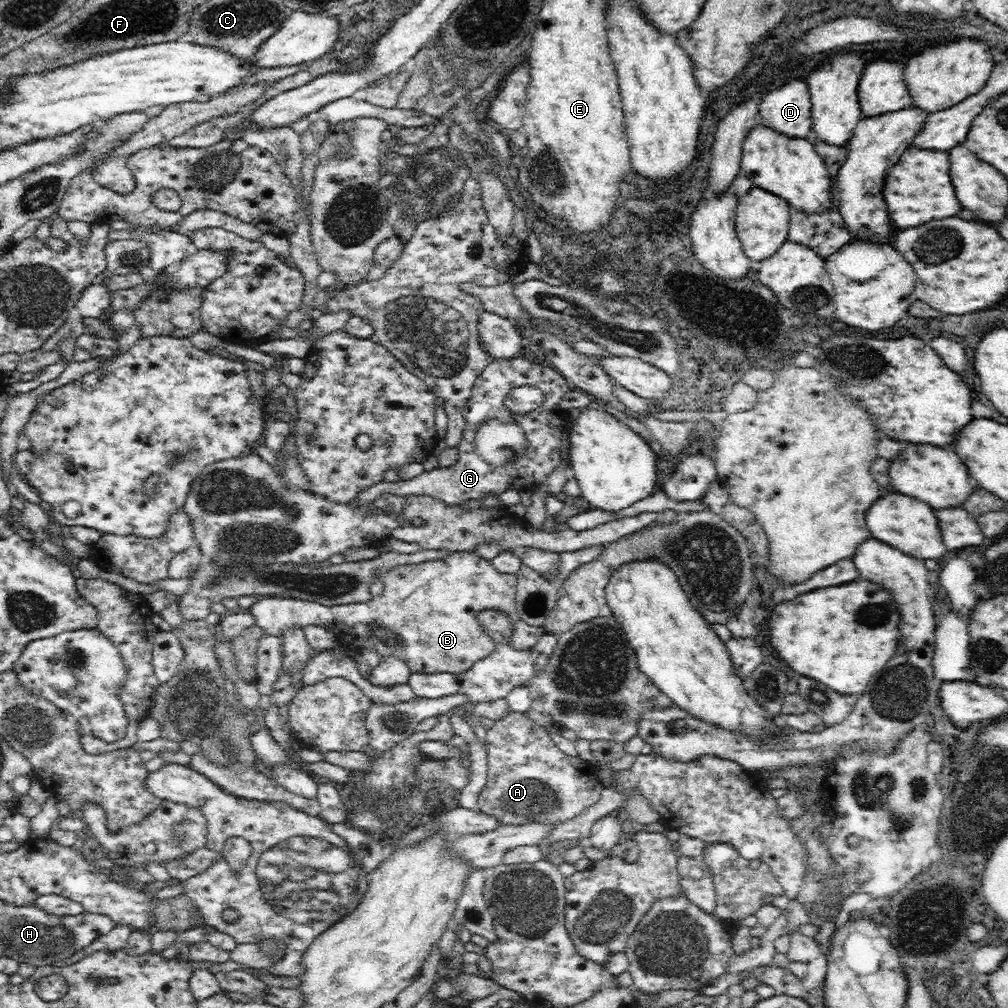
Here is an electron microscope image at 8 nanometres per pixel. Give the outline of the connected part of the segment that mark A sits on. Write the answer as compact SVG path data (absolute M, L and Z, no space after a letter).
M513 711L487 731L484 739L487 756L510 756L510 758L487 758L487 782L477 800L479 810L492 815L504 824L521 825L527 822L561 823L582 814L601 797L602 783L593 772L594 767L580 757L572 757L560 751L550 739L549 733L530 721L526 714Z

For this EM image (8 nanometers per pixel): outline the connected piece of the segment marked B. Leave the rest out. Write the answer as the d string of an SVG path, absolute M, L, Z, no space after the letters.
M476 550L453 552L443 556L442 559L427 560L420 564L395 566L388 572L382 572L377 578L384 583L384 592L362 603L325 606L312 600L278 596L262 596L249 610L240 609L237 598L226 598L221 603L228 613L242 610L252 615L256 625L261 627L266 635L282 636L285 631L297 627L302 629L306 626L323 627L336 634L340 647L344 647L346 651L359 653L362 649L373 649L380 658L392 656L404 661L412 673L459 674L470 670L480 660L495 652L497 648L495 639L479 622L479 615L485 611L496 611L510 619L510 623L514 625L514 633L510 640L512 649L518 651L532 649L545 634L542 627L530 627L518 617L515 600L516 576L499 572L492 561L482 557Z

